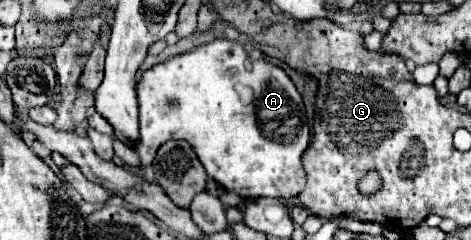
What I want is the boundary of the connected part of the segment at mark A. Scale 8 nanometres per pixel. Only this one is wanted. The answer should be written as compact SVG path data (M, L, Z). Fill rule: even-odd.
M217 39L209 45L201 45L191 53L173 57L145 71L137 93L139 93L141 137L135 151L139 153L143 167L151 165L157 149L165 141L183 139L195 149L207 175L213 177L223 189L239 193L243 199L255 197L291 199L303 191L305 171L301 167L301 153L307 149L311 133L301 95L283 69L265 63L263 59L251 61L241 45L235 45L227 39ZM239 85L253 89L253 103L245 105L241 101L241 95L237 91Z

